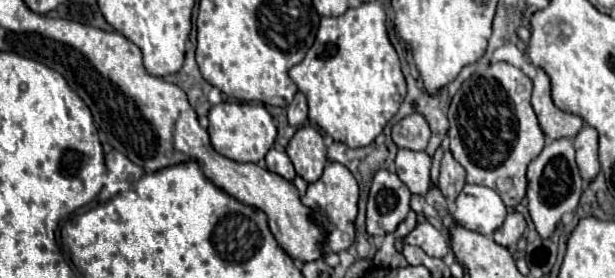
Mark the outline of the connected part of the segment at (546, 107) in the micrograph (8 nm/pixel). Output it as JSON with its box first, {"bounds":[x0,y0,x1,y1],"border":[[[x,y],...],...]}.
{"bounds":[532,69,584,139],"border":[[[538,69],[534,77],[534,93],[532,93],[532,107],[536,111],[538,123],[548,139],[568,137],[572,139],[584,125],[584,119],[574,113],[566,113],[552,103],[550,97],[550,79],[544,69]]]}

